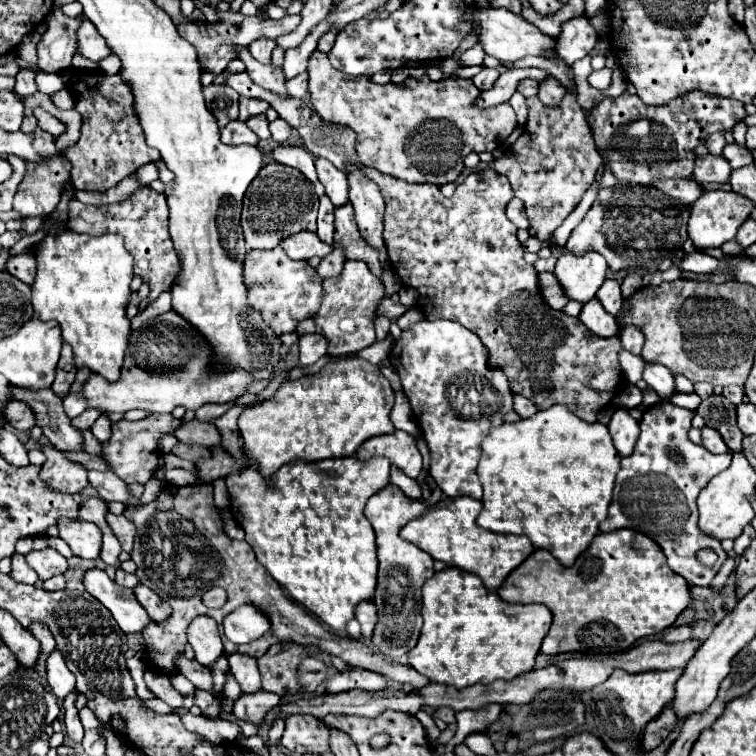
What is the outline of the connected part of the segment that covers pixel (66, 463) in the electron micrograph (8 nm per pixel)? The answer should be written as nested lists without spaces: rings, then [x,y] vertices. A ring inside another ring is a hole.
[[[42,443],[40,449],[46,455],[46,461],[40,471],[40,479],[48,483],[48,489],[74,495],[88,485],[88,477],[86,477],[88,471],[84,465],[70,461],[62,451],[52,447],[50,443]]]

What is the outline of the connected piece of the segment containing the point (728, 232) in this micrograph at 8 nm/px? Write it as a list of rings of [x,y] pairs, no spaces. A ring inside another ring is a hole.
[[[706,191],[694,205],[688,219],[688,237],[694,241],[694,247],[720,247],[726,241],[736,237],[738,227],[750,217],[754,203],[734,191]]]

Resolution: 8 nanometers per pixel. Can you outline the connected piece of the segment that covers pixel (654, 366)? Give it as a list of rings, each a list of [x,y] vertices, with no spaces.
[[[646,363],[646,369],[644,369],[644,381],[648,383],[648,387],[652,387],[662,399],[670,399],[676,391],[676,385],[674,385],[674,375],[666,369],[666,367],[660,367],[658,363]]]

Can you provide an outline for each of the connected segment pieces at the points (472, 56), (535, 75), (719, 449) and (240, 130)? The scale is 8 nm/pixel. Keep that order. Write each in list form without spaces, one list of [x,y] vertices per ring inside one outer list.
[[[478,43],[478,45],[474,45],[472,49],[468,49],[468,51],[464,51],[464,53],[460,53],[460,61],[464,63],[464,65],[480,65],[482,61],[484,61],[484,47]]]
[[[528,67],[528,69],[510,69],[506,73],[502,73],[498,77],[498,81],[494,83],[492,89],[488,91],[482,91],[480,97],[474,101],[480,109],[484,107],[496,107],[500,103],[506,103],[512,93],[516,91],[516,85],[522,81],[522,79],[534,79],[534,81],[542,81],[548,77],[548,71],[544,69],[536,69],[536,67]]]
[[[704,427],[702,429],[702,445],[710,451],[710,453],[728,453],[730,449],[726,447],[722,435],[714,429],[714,427]]]
[[[232,121],[222,129],[222,141],[228,145],[258,145],[258,135],[246,127],[242,121]]]

